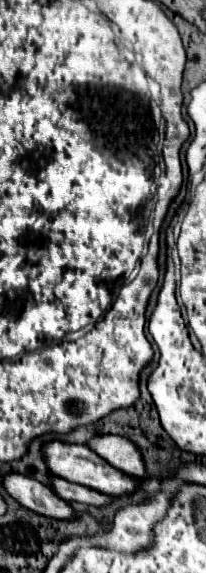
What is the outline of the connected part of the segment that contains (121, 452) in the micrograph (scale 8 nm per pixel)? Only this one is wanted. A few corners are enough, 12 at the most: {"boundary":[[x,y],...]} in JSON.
{"boundary":[[123,436],[89,440],[103,460],[147,476],[141,450]]}

